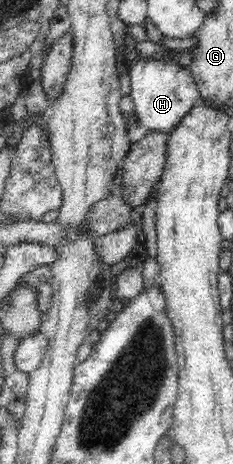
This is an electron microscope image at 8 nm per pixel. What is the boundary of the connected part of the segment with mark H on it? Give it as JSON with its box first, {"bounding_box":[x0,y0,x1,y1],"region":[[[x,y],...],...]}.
{"bounding_box":[130,56,200,136],"region":[[[155,56],[146,57],[137,62],[137,64],[133,64],[130,76],[130,96],[133,97],[134,104],[133,115],[138,117],[140,126],[145,127],[147,132],[153,132],[155,130],[156,132],[163,132],[169,136],[173,132],[173,128],[177,128],[177,124],[181,124],[181,120],[189,114],[189,110],[200,99],[200,93],[192,75],[192,70],[190,68],[182,68],[174,60],[155,59]]]}

